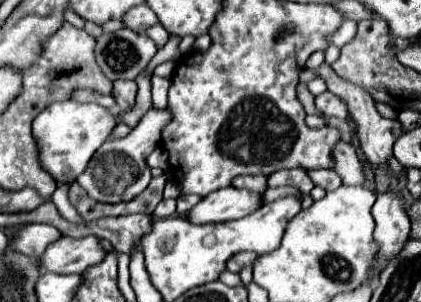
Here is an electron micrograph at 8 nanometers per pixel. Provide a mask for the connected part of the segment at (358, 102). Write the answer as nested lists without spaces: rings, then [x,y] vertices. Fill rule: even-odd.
[[[324,63],[324,65],[320,67],[320,75],[326,79],[328,91],[334,93],[334,95],[338,95],[338,97],[346,103],[348,115],[350,115],[350,119],[352,119],[352,123],[354,123],[354,127],[356,127],[356,135],[358,135],[360,147],[362,147],[362,151],[364,151],[364,155],[366,155],[370,167],[384,171],[384,169],[388,167],[388,159],[392,157],[392,145],[394,145],[394,141],[402,135],[402,125],[400,125],[400,121],[396,121],[396,119],[384,119],[384,117],[378,113],[378,109],[374,107],[374,99],[370,97],[370,93],[368,93],[362,85],[354,85],[354,83],[342,79],[340,75],[336,75],[330,65]]]

